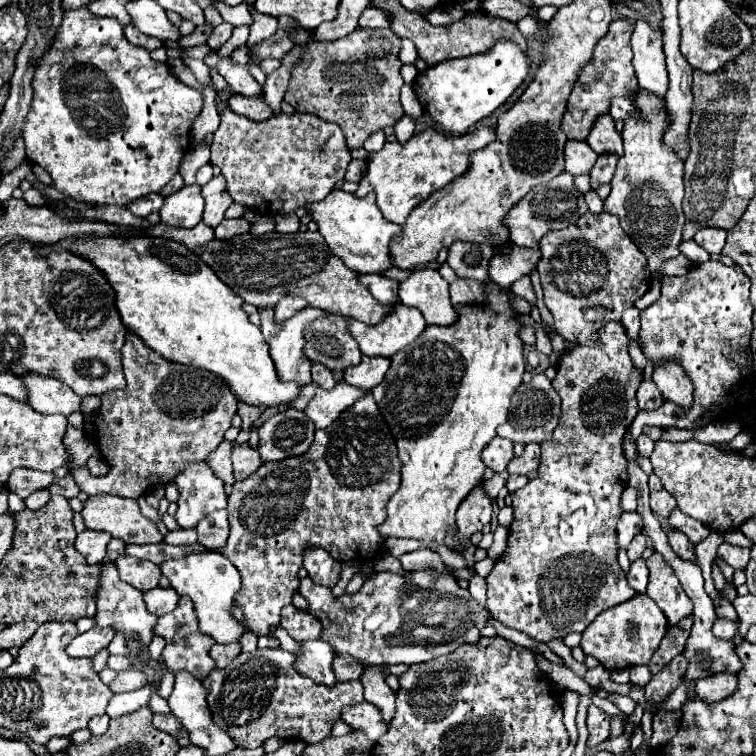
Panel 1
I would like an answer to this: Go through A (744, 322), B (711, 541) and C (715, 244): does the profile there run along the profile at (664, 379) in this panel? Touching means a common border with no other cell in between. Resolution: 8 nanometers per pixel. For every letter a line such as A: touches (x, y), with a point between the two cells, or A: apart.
A: touches (686, 375)
B: apart
C: apart

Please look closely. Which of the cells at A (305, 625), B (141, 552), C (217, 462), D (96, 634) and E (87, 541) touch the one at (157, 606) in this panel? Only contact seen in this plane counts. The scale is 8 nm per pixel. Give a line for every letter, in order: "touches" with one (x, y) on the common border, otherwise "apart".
A: apart
B: apart
C: apart
D: apart
E: apart

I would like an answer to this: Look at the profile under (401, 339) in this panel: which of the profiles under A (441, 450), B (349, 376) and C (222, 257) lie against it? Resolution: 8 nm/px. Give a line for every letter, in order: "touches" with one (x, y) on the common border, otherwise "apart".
A: touches (410, 342)
B: touches (376, 356)
C: touches (375, 323)

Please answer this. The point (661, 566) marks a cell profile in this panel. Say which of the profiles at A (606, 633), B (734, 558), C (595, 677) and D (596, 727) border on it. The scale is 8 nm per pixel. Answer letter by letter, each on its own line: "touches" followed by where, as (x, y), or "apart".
A: touches (658, 607)
B: apart
C: apart
D: apart

